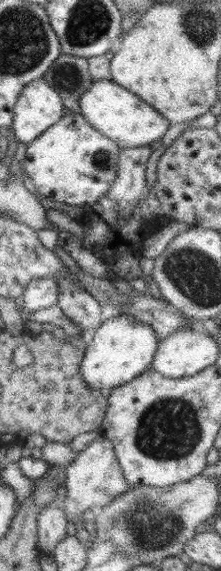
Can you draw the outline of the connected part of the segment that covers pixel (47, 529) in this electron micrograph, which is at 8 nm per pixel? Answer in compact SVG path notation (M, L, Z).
M60 503L43 507L37 515L37 545L43 554L50 554L66 533L67 517Z

